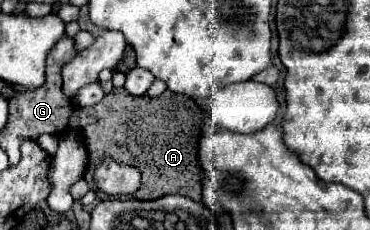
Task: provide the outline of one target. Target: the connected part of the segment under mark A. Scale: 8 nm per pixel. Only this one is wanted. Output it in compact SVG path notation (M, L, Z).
M113 88L99 104L89 108L79 108L79 110L75 108L73 114L69 116L65 130L81 132L83 144L89 154L89 162L91 158L101 158L103 154L107 154L111 158L117 158L117 162L121 164L139 168L141 188L133 194L135 198L155 200L167 194L181 194L181 196L189 196L191 200L201 200L203 174L197 172L199 170L197 156L199 156L199 138L203 130L203 118L205 114L201 112L201 106L195 100L185 98L181 94L165 90L161 96L149 98L149 96L129 96L123 88Z

